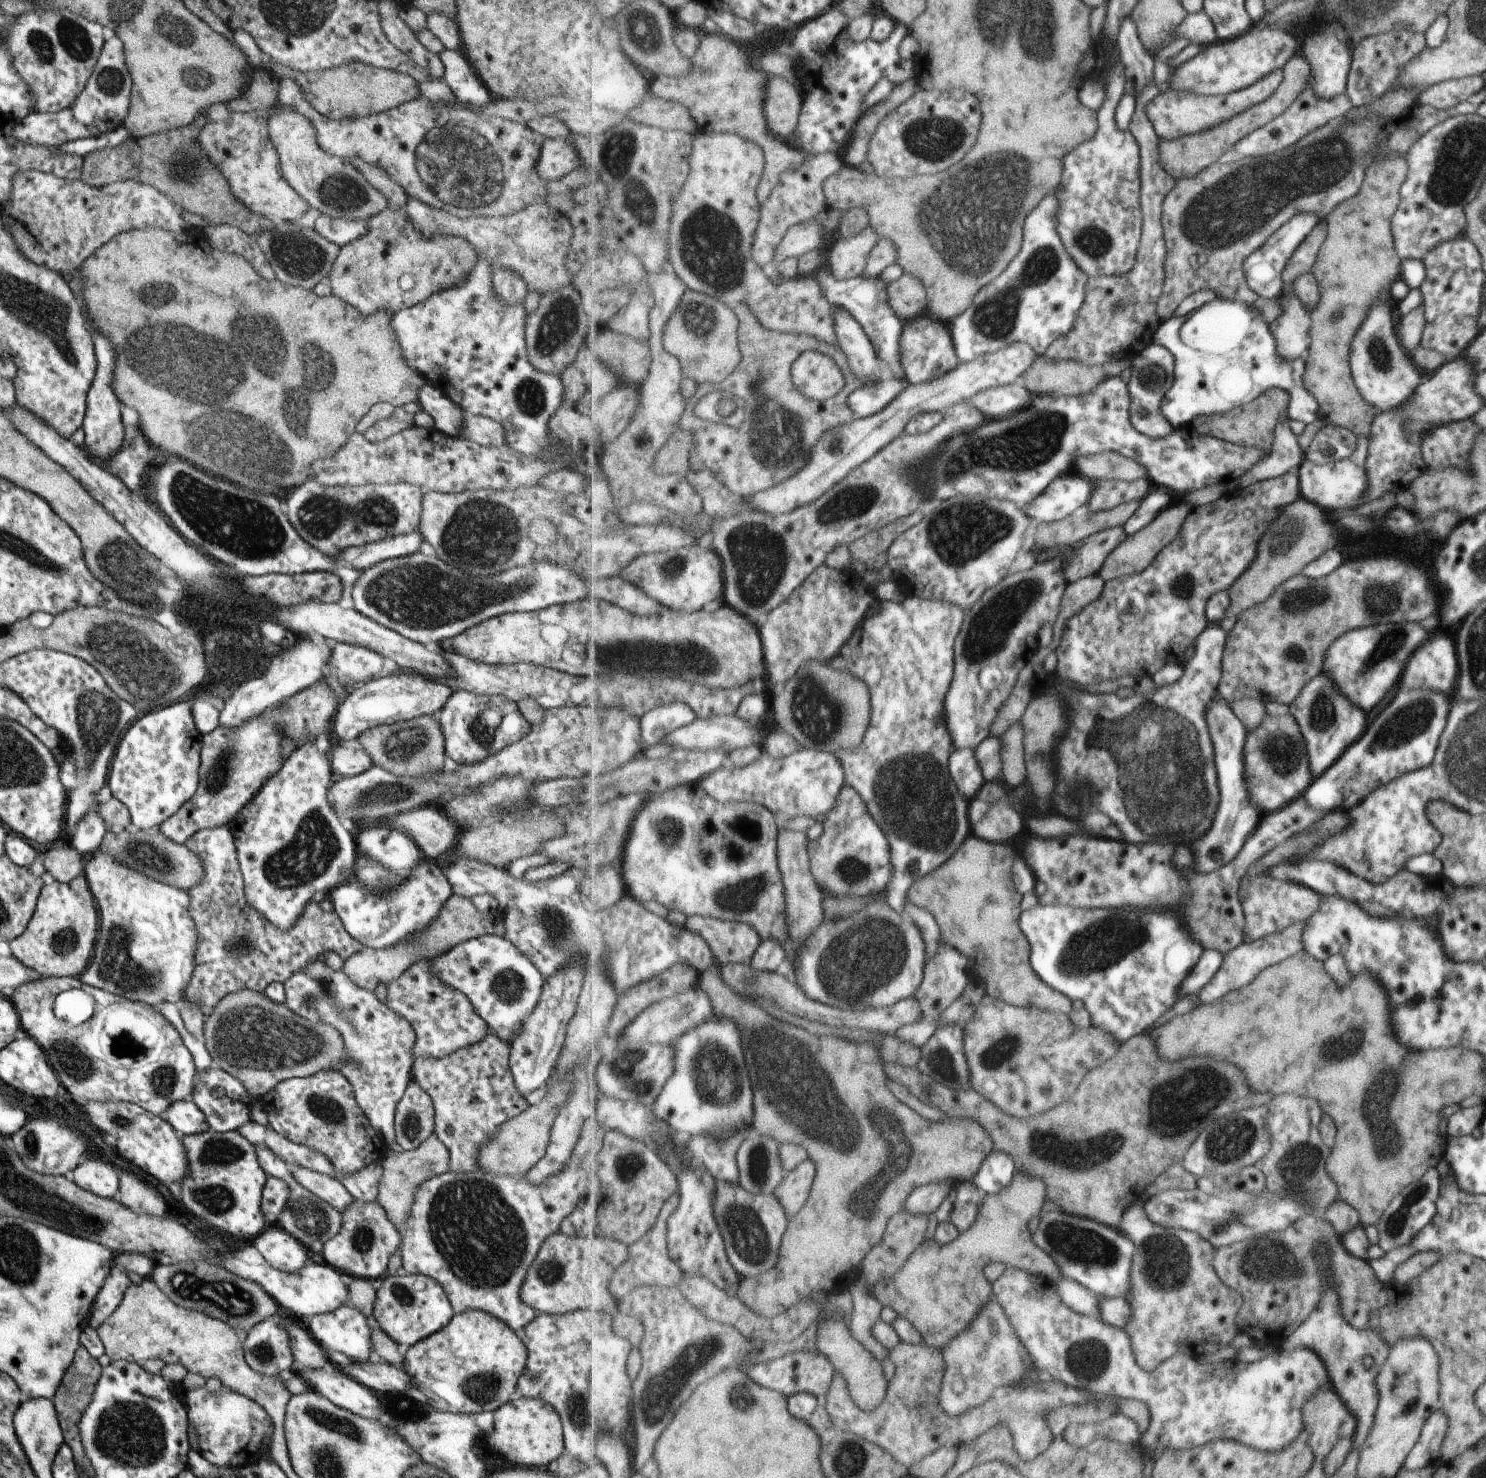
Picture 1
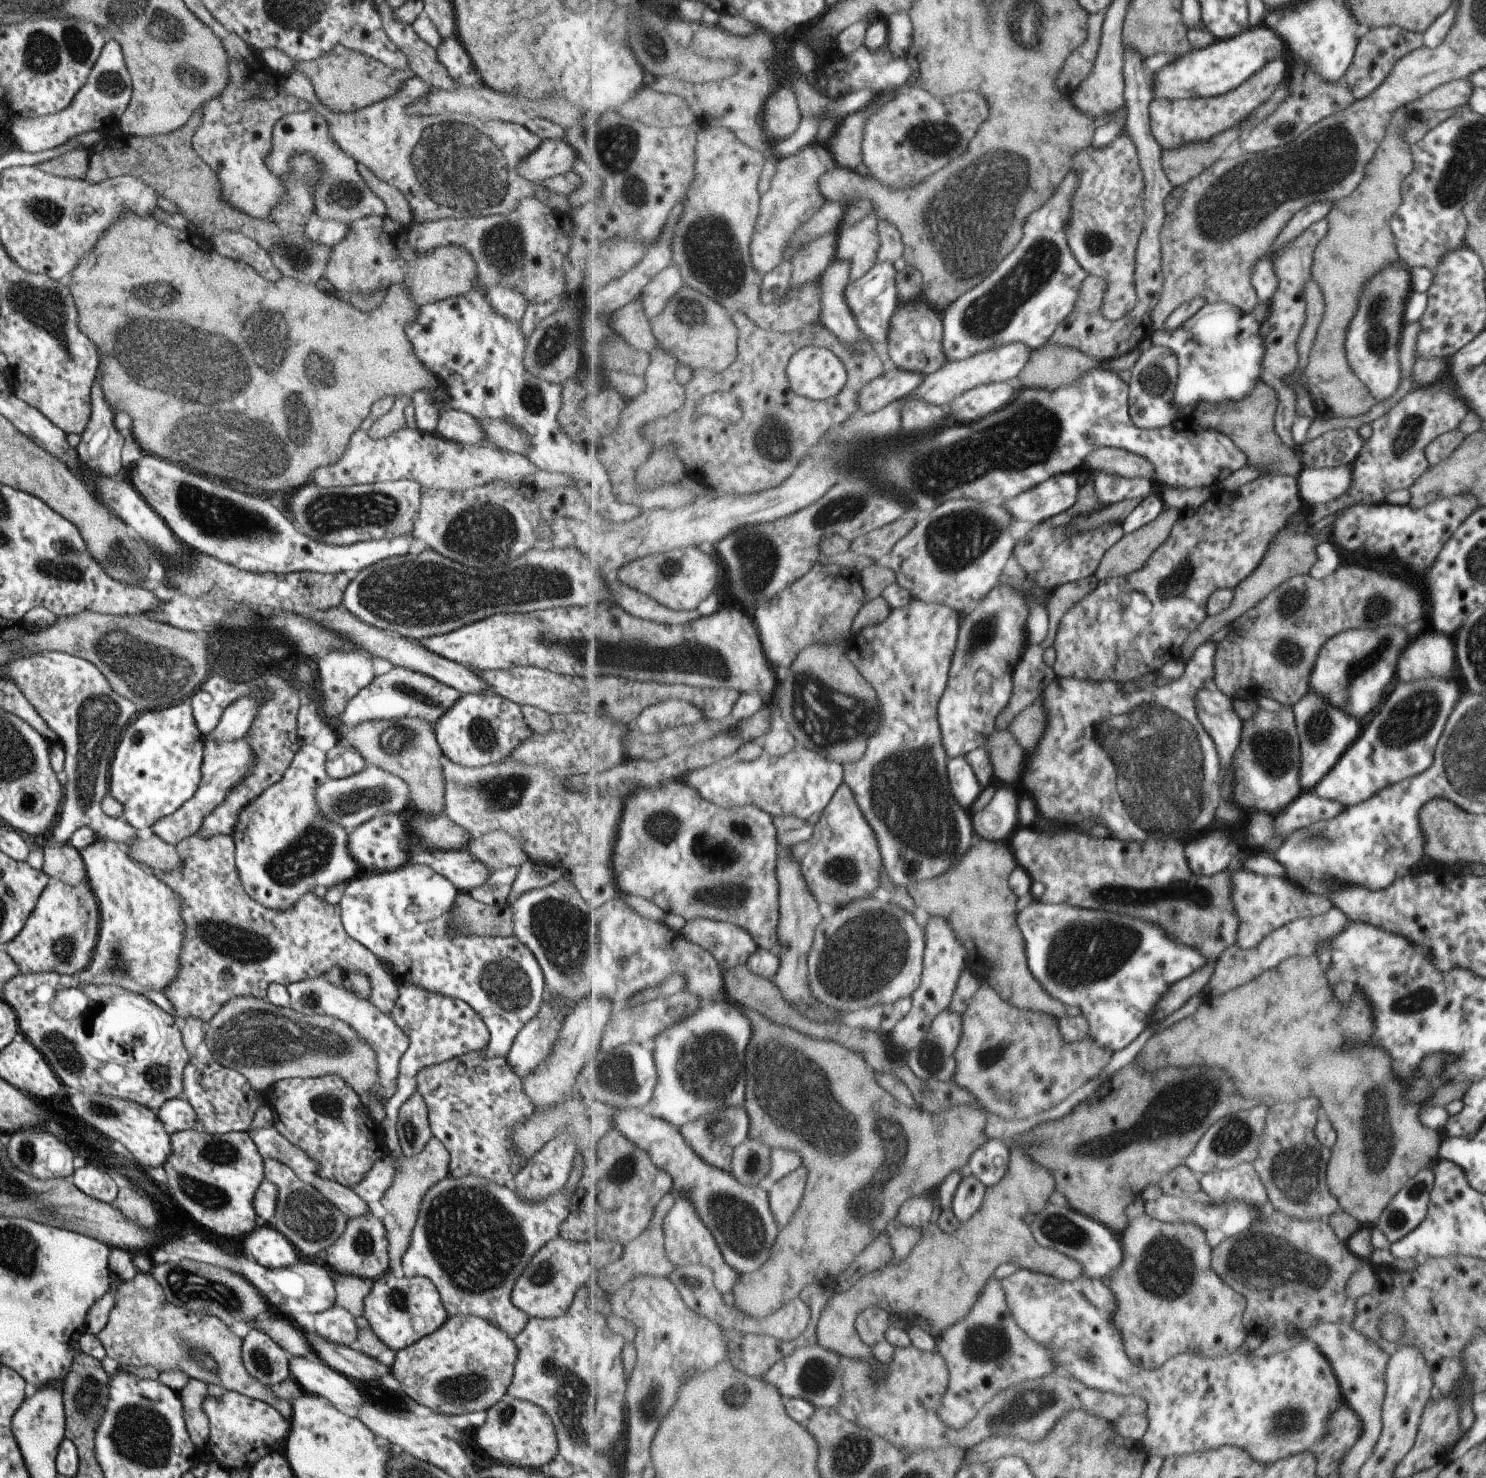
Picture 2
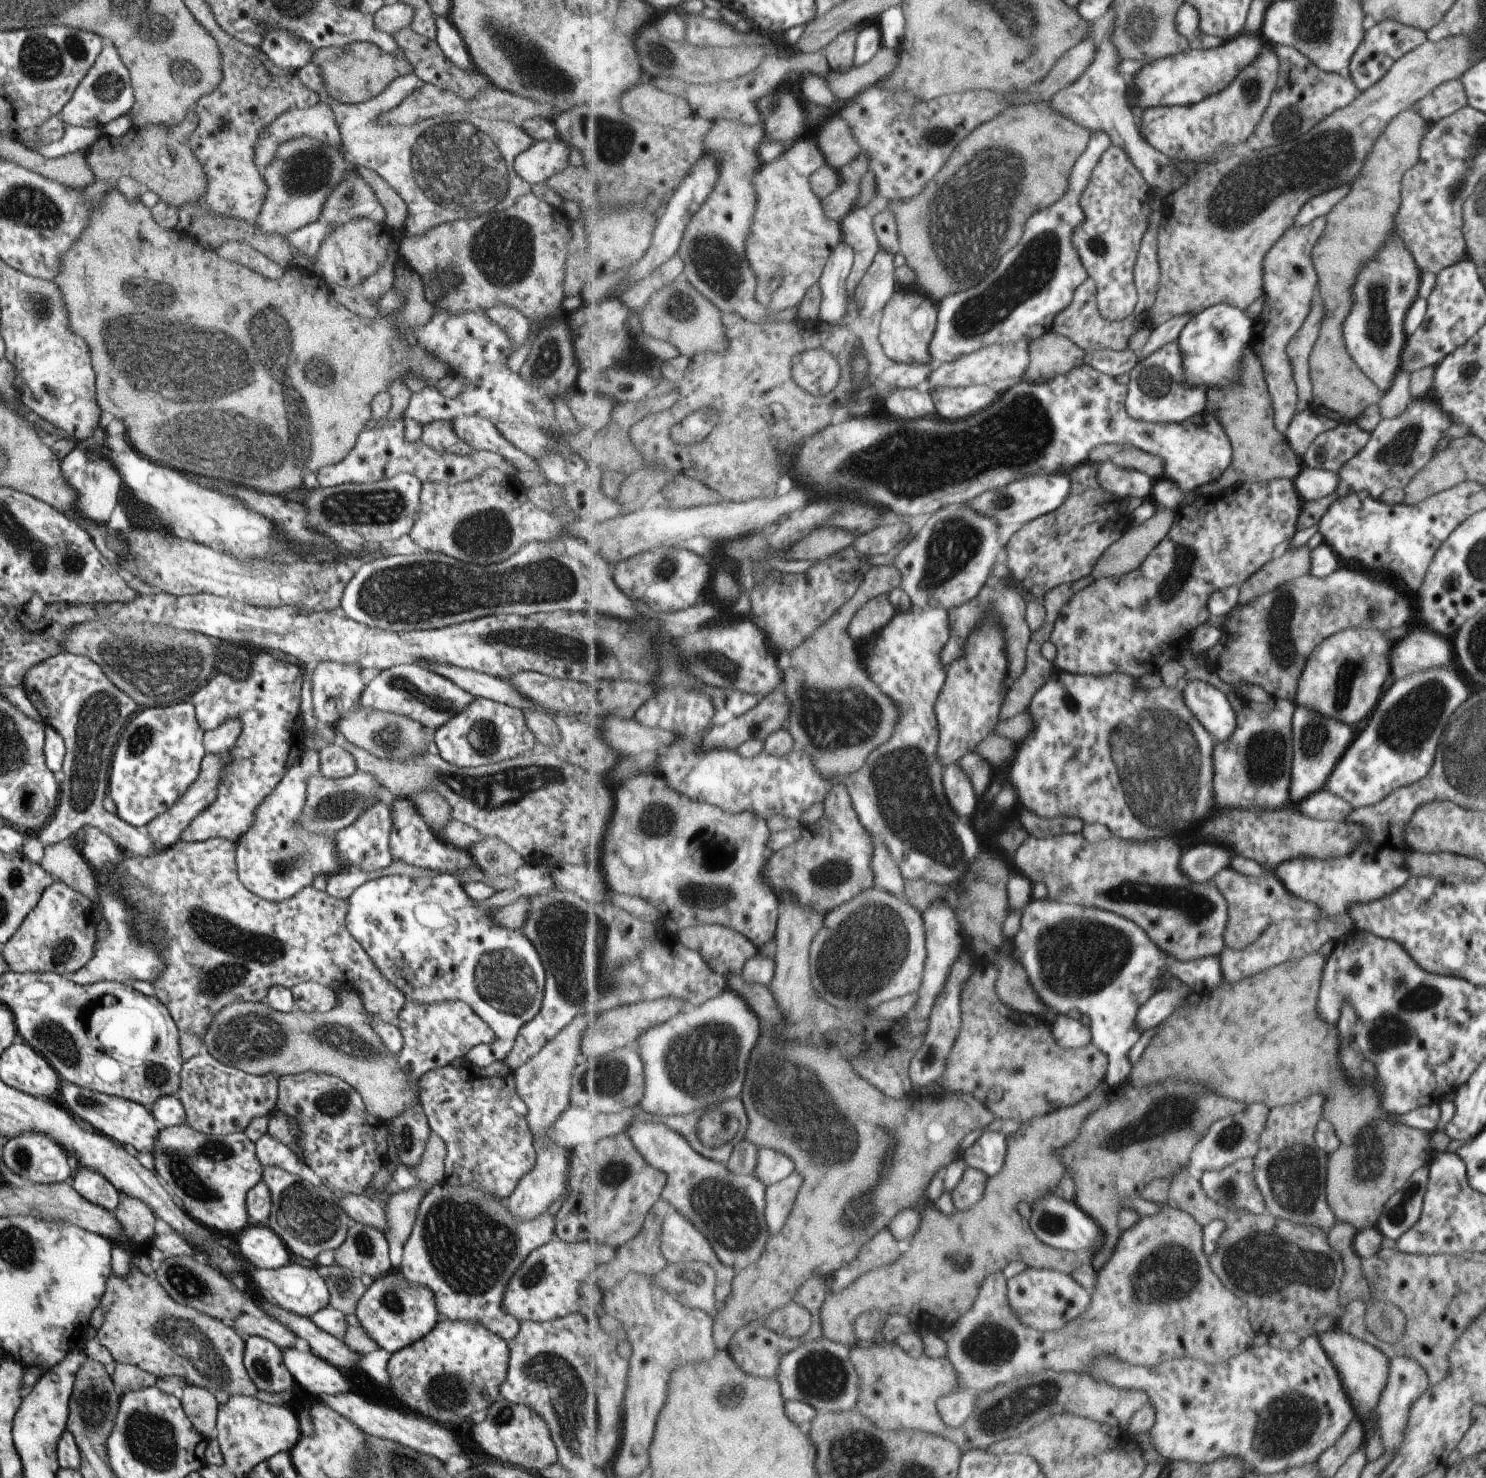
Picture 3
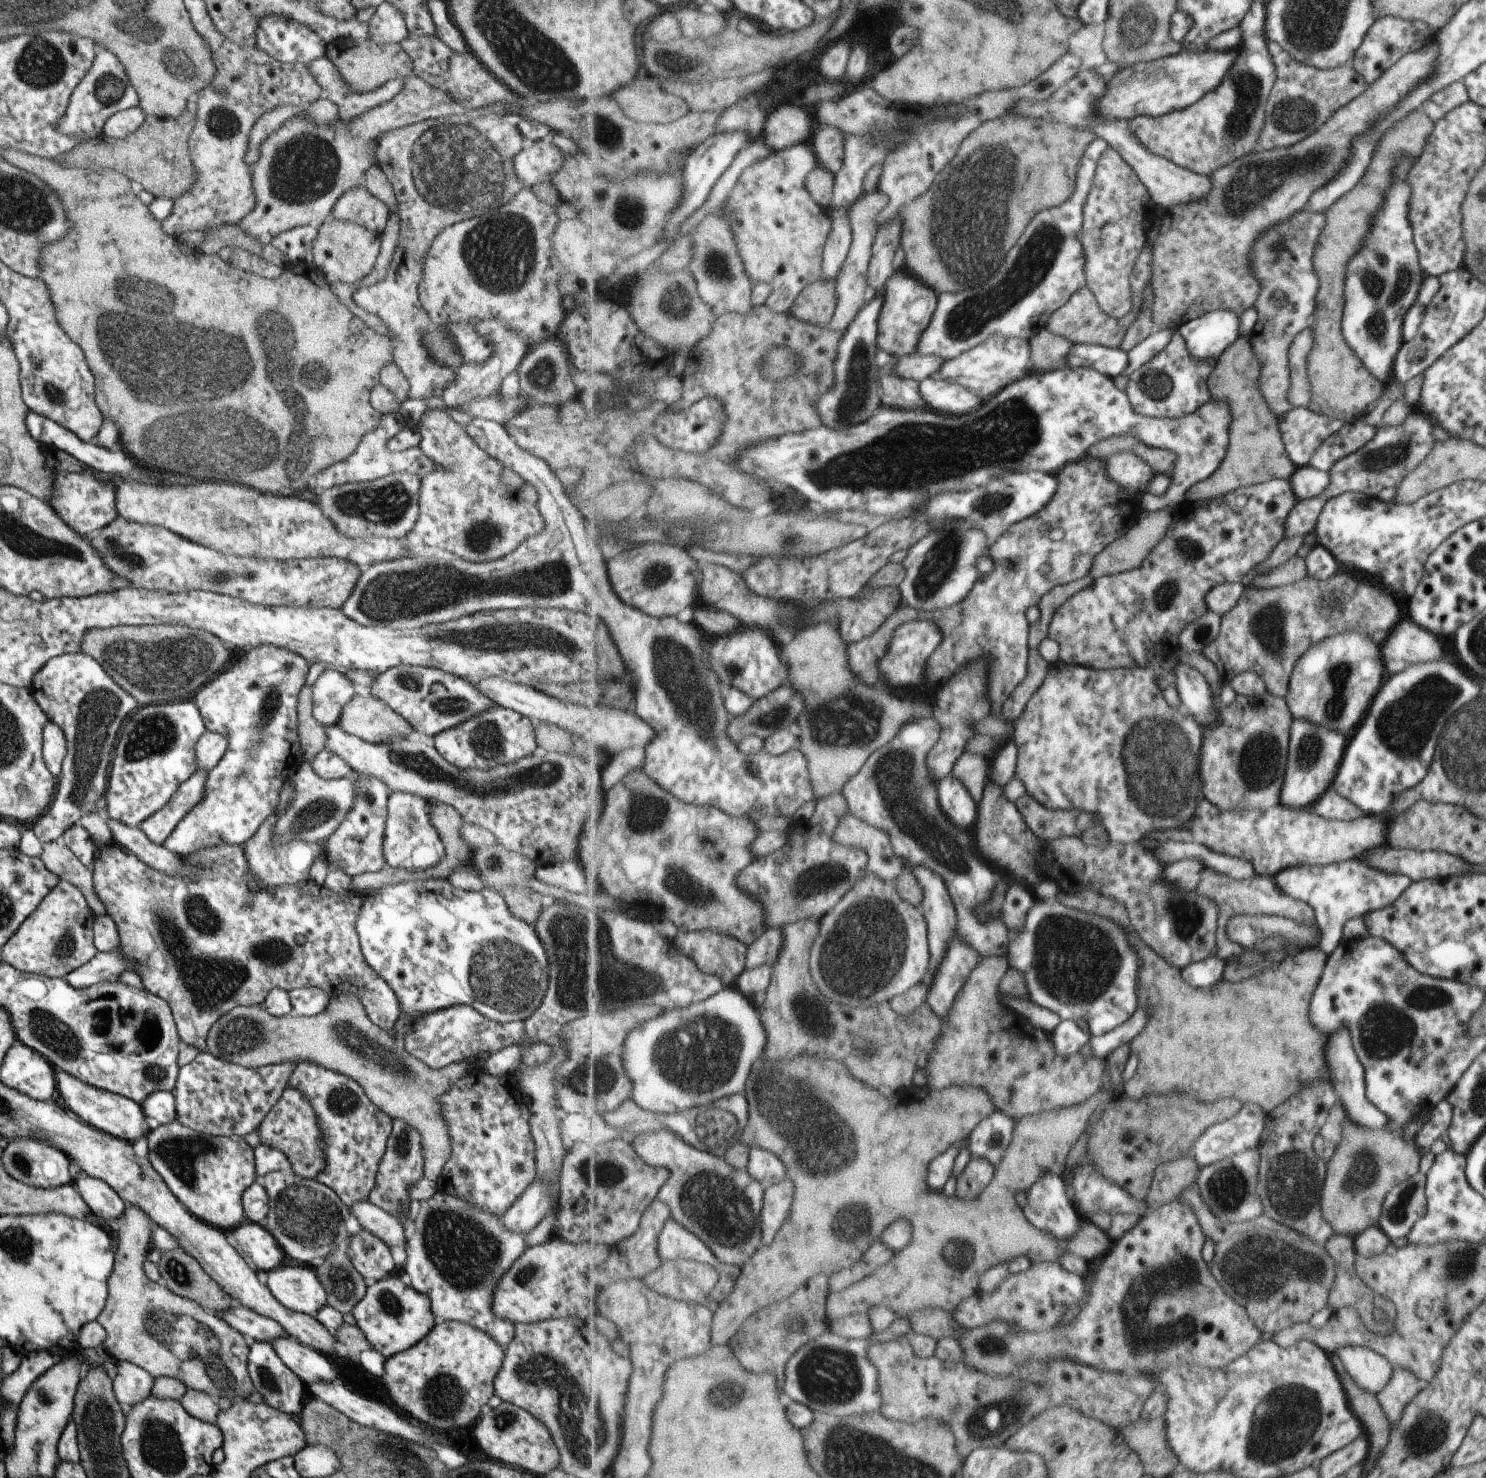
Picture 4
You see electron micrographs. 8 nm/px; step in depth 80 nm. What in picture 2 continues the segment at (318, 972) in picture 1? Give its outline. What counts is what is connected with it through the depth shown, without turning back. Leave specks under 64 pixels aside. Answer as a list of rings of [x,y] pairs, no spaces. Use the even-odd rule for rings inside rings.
[[[325,974],[319,977],[303,979],[286,986],[290,996],[289,1008],[304,1015],[327,1015],[341,1020],[353,1027],[360,1039],[364,1040],[374,1051],[378,1066],[379,1088],[376,1095],[384,1102],[395,1092],[398,1062],[408,1045],[407,1036],[395,1024],[390,1015],[379,1012],[367,999],[356,997],[343,986],[333,986]]]

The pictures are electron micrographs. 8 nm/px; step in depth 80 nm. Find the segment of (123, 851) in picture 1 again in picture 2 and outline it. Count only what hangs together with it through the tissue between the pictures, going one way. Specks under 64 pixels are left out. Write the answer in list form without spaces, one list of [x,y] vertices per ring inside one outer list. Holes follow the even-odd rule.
[[[155,835],[147,840],[136,837],[126,849],[128,857],[139,866],[152,870],[152,868],[172,869],[180,865],[180,858],[175,852],[175,847],[163,842]]]

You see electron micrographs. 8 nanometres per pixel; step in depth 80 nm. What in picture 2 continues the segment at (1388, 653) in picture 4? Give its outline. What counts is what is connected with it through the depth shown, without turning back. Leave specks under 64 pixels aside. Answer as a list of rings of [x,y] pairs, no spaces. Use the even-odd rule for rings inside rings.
[[[1435,630],[1421,632],[1423,634],[1413,636],[1399,653],[1396,677],[1405,682],[1423,677],[1450,678],[1455,660],[1453,640]]]

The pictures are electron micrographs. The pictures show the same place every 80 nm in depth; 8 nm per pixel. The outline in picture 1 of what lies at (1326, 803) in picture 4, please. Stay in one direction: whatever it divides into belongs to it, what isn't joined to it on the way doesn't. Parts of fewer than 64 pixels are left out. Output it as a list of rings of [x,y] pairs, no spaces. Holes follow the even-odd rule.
[[[1299,795],[1297,799],[1293,799],[1291,802],[1288,802],[1285,806],[1287,808],[1281,808],[1279,812],[1273,811],[1272,813],[1267,813],[1267,816],[1257,824],[1257,828],[1253,830],[1253,834],[1247,838],[1247,844],[1243,846],[1243,850],[1239,853],[1239,856],[1232,860],[1229,864],[1225,864],[1221,868],[1218,868],[1216,871],[1203,874],[1183,874],[1183,872],[1179,872],[1179,868],[1173,864],[1173,856],[1175,856],[1175,844],[1163,844],[1163,842],[1149,842],[1149,844],[1141,844],[1141,846],[1137,846],[1137,843],[1129,844],[1129,842],[1121,842],[1113,839],[1106,838],[1095,838],[1089,836],[1084,836],[1081,833],[1077,834],[1077,836],[1067,836],[1067,838],[1039,838],[1039,836],[1025,836],[1023,838],[1023,842],[1021,842],[1021,850],[1023,850],[1023,856],[1025,856],[1025,860],[1031,864],[1031,868],[1033,868],[1033,872],[1035,872],[1037,876],[1037,880],[1043,882],[1046,885],[1046,891],[1039,897],[1039,902],[1044,905],[1052,905],[1052,904],[1060,904],[1060,905],[1070,905],[1077,908],[1082,909],[1154,909],[1155,911],[1162,909],[1178,909],[1179,913],[1182,913],[1182,916],[1185,917],[1186,920],[1186,928],[1190,929],[1190,934],[1194,937],[1195,941],[1201,943],[1205,949],[1211,949],[1214,951],[1219,951],[1220,953],[1226,953],[1229,951],[1233,951],[1234,948],[1237,948],[1241,943],[1245,940],[1245,926],[1246,926],[1246,914],[1244,912],[1244,908],[1242,907],[1242,900],[1240,899],[1240,892],[1242,886],[1242,878],[1246,875],[1246,872],[1251,870],[1254,864],[1258,859],[1261,859],[1263,854],[1267,854],[1271,848],[1277,848],[1283,840],[1287,840],[1293,832],[1297,832],[1297,830],[1301,830],[1301,828],[1305,828],[1305,826],[1309,826],[1309,824],[1313,824],[1315,820],[1319,820],[1319,818],[1323,818],[1323,816],[1329,814],[1329,812],[1325,812],[1325,810],[1313,810],[1313,808],[1309,808],[1307,806],[1306,800]]]

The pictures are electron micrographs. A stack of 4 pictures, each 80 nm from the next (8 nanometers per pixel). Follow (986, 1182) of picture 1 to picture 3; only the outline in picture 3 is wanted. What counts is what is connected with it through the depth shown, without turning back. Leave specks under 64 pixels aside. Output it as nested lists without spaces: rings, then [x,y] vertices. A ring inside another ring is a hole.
[[[985,1131],[963,1156],[969,1167],[986,1172],[990,1178],[1001,1172],[1008,1153],[1008,1137],[1001,1132]]]

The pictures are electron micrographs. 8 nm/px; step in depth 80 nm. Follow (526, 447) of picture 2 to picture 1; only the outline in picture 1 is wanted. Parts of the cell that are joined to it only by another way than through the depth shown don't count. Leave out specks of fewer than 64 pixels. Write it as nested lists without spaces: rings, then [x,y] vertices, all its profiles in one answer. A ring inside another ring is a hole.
[[[463,413],[461,422],[462,430],[459,438],[467,439],[483,447],[505,446],[506,434],[503,427],[492,418]]]

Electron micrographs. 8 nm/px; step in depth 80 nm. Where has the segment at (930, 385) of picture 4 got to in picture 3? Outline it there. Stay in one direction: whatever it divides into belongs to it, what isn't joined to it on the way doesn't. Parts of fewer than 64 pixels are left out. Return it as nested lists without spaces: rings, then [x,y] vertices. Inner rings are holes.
[[[984,385],[937,387],[932,392],[930,390],[930,393],[938,416],[949,421],[969,418],[984,408],[989,408],[1001,396],[1001,392]]]

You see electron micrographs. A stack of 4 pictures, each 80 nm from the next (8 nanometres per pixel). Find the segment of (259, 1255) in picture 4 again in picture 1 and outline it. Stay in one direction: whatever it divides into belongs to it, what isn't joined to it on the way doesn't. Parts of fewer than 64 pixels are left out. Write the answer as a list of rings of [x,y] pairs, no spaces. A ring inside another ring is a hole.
[[[265,1226],[250,1242],[272,1269],[290,1273],[309,1262],[306,1248],[277,1226]]]

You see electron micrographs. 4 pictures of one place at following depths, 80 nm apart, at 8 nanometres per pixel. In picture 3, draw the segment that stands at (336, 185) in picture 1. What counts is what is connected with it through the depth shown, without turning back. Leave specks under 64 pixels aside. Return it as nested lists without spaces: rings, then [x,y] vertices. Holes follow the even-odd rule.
[[[317,101],[314,105],[305,107],[304,109],[289,109],[278,114],[270,123],[267,123],[260,132],[258,139],[254,144],[253,160],[258,169],[262,169],[267,163],[274,159],[274,152],[281,143],[286,140],[297,138],[301,135],[307,135],[317,139],[323,145],[331,145],[332,147],[341,147],[339,131],[332,115],[332,110],[327,103]],[[353,168],[329,193],[323,203],[320,219],[332,226],[342,225],[357,217],[383,225],[385,213],[374,192]]]

